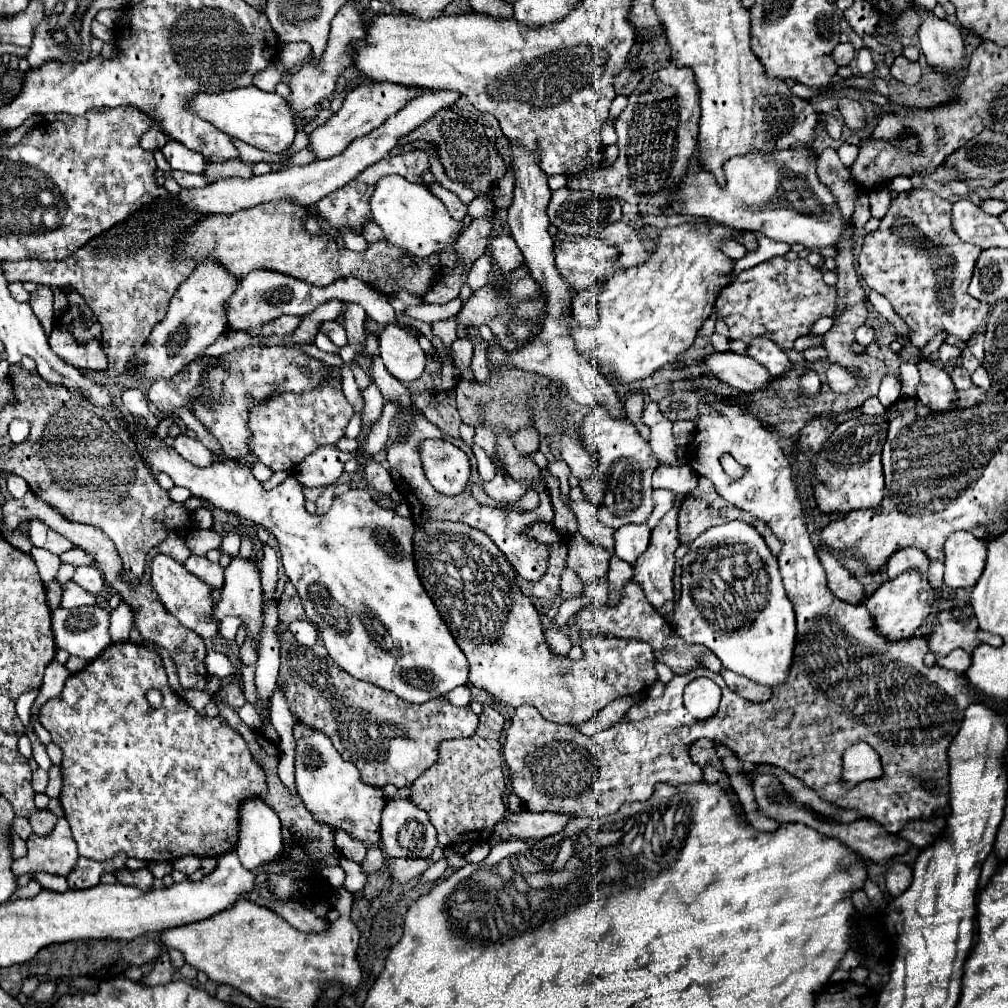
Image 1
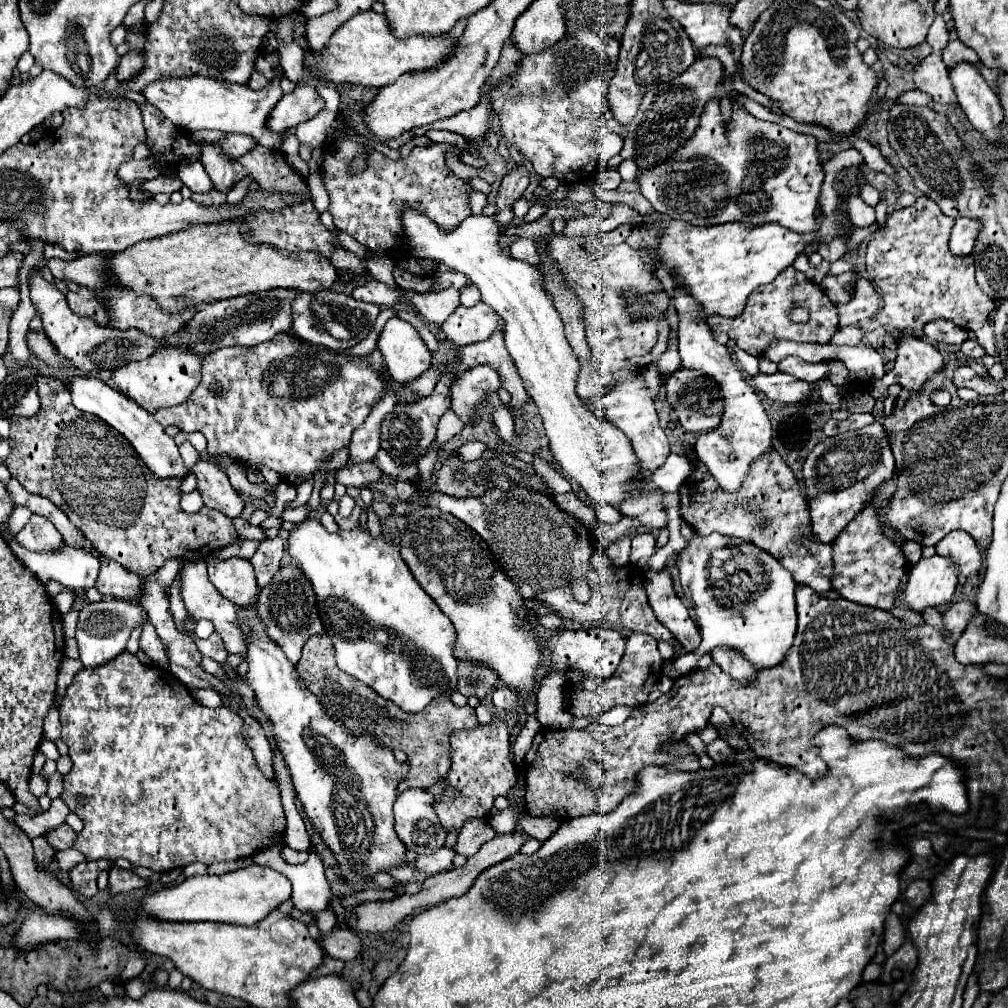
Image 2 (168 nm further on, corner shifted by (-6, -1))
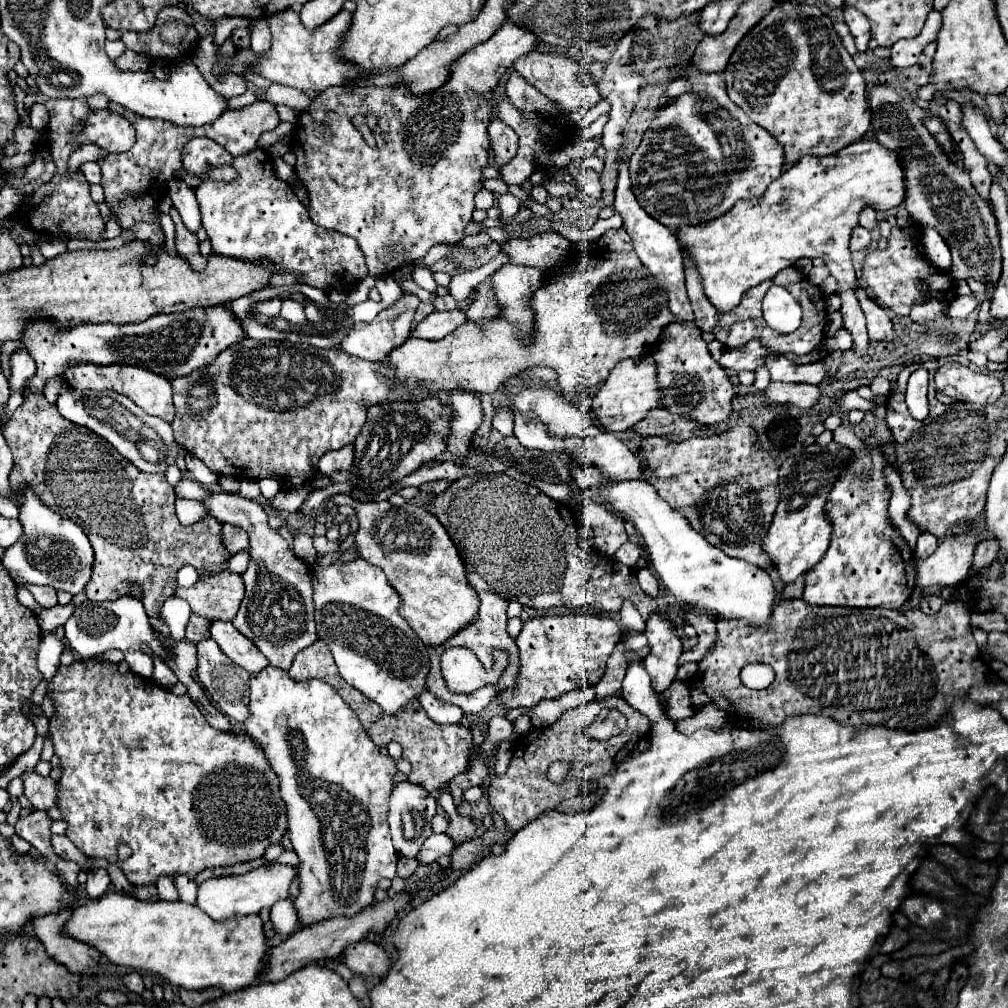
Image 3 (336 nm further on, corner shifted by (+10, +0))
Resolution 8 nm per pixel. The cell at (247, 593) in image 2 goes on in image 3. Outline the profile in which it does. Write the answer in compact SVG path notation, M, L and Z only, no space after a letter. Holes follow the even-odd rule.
M230 570L206 572L200 576L200 580L192 588L178 588L176 594L184 598L190 604L192 612L198 616L204 616L208 620L232 620L244 598L244 580L240 574Z

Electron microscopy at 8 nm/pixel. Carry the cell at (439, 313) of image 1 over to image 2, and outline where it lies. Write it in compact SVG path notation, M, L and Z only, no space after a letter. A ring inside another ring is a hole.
M469 280L467 284L460 289L460 301L462 301L464 307L472 307L472 305L480 303L480 301L482 301L480 289Z

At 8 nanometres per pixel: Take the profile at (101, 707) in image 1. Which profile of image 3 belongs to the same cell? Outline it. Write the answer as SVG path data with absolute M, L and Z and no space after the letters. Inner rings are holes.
M82 660L82 662L74 662L74 664L70 664L70 666L60 666L58 672L56 672L56 676L52 678L52 682L50 682L50 686L48 686L48 696L50 696L52 704L54 704L54 716L50 718L50 732L48 732L48 736L52 738L54 754L60 758L60 770L62 770L62 776L60 776L60 780L58 780L58 786L56 786L56 788L58 788L56 808L62 812L62 820L68 824L66 836L68 836L68 838L74 842L74 846L80 848L86 856L90 856L90 858L94 858L94 856L98 856L98 858L106 858L108 862L118 862L116 850L118 850L120 844L130 846L130 848L132 848L132 856L130 856L128 860L124 860L124 862L118 862L118 864L120 864L122 872L126 874L126 878L128 878L134 886L156 884L158 876L162 876L162 874L168 874L168 876L174 876L174 874L188 874L188 876L194 876L194 874L198 874L198 872L204 870L204 868L212 868L212 866L232 866L232 864L236 864L236 862L250 862L250 860L256 860L256 858L264 856L264 850L266 850L268 844L274 844L274 842L280 842L280 840L282 840L282 836L284 836L284 832L286 832L286 826L288 826L288 824L286 824L286 808L284 808L284 800L280 800L276 774L268 768L268 760L266 760L264 752L262 752L262 750L260 750L260 748L258 748L258 746L256 746L256 744L254 744L246 734L214 730L214 728L206 722L206 716L204 716L204 714L198 710L198 706L190 700L190 696L176 696L176 694L172 694L170 690L156 686L152 680L144 680L144 678L132 674L132 672L126 672L126 674L122 676L122 674L118 672L116 664L108 664L108 662L104 662L104 660Z

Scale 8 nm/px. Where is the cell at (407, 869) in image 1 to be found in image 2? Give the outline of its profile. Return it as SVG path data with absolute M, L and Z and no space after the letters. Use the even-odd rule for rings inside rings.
M442 847L438 849L436 853L428 855L428 857L420 857L416 859L416 869L426 873L426 875L436 875L440 871L446 871L452 867L452 859L454 859L454 849L448 849L448 847Z

